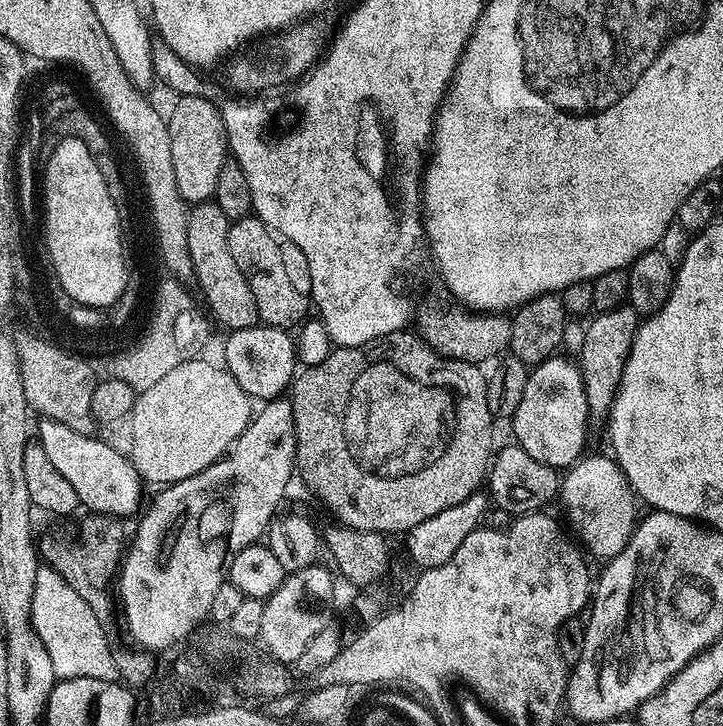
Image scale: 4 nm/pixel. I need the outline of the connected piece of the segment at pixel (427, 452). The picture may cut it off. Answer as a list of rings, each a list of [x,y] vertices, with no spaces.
[[[403,331],[386,334],[374,342],[357,348],[333,347],[325,360],[307,365],[290,385],[290,403],[294,410],[296,427],[295,471],[299,479],[300,476],[304,479],[305,486],[340,519],[337,521],[345,528],[381,534],[389,534],[388,532],[407,534],[414,526],[426,522],[426,518],[434,518],[434,514],[442,514],[442,510],[450,510],[450,506],[458,506],[466,502],[466,498],[477,495],[490,472],[490,461],[494,456],[494,447],[492,448],[494,418],[486,402],[488,382],[485,373],[480,373],[481,369],[477,365],[468,364],[465,360],[448,360],[444,356],[439,356],[418,334],[404,335]]]

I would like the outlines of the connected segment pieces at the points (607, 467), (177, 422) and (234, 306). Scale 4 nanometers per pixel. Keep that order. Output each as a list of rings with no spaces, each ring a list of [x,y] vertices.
[[[590,456],[583,457],[572,466],[561,481],[560,502],[563,502],[568,520],[574,528],[578,538],[577,541],[594,556],[609,560],[621,553],[628,545],[629,538],[638,520],[636,516],[636,504],[638,500],[629,480],[625,478],[624,471],[613,457]]]
[[[204,359],[187,360],[182,362],[182,366],[174,366],[174,370],[170,370],[170,374],[166,374],[159,382],[154,382],[154,386],[150,386],[137,395],[136,405],[132,407],[132,415],[130,417],[130,425],[132,424],[132,452],[130,451],[130,459],[141,481],[148,483],[149,480],[150,483],[156,484],[155,486],[167,486],[176,484],[178,481],[185,480],[191,476],[197,476],[202,470],[206,470],[211,464],[216,463],[221,456],[225,455],[232,445],[236,443],[237,438],[248,429],[248,422],[254,416],[253,401],[242,390],[242,386],[238,386],[238,382],[230,375],[227,368],[219,363],[216,363],[217,365],[211,364],[210,361]]]
[[[214,202],[197,204],[189,211],[188,216],[193,275],[195,280],[200,282],[200,290],[208,302],[207,311],[214,320],[216,318],[224,330],[237,332],[257,327],[261,323],[258,302],[254,302],[254,290],[250,290],[250,282],[246,282],[242,266],[238,266],[238,262],[234,262],[234,254],[230,254],[228,245],[230,221],[226,214],[222,214],[222,206]]]

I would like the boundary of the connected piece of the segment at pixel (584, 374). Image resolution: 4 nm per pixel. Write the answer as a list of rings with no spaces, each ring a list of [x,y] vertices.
[[[621,306],[593,315],[588,329],[584,332],[584,345],[580,348],[578,367],[580,377],[584,379],[584,393],[588,403],[588,414],[593,421],[609,415],[612,404],[616,401],[616,391],[620,388],[622,370],[628,361],[632,343],[636,337],[638,315],[631,306]]]

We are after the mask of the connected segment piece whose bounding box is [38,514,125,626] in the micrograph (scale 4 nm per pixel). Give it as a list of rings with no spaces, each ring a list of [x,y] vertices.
[[[103,514],[85,515],[80,524],[80,533],[76,540],[63,540],[60,536],[39,537],[38,552],[43,563],[53,568],[70,584],[71,589],[86,600],[86,605],[94,610],[98,622],[103,626],[110,625],[112,615],[117,615],[118,608],[114,603],[113,587],[118,576],[118,569],[122,564],[122,548],[120,543],[124,540],[125,521],[119,516],[105,516]]]

